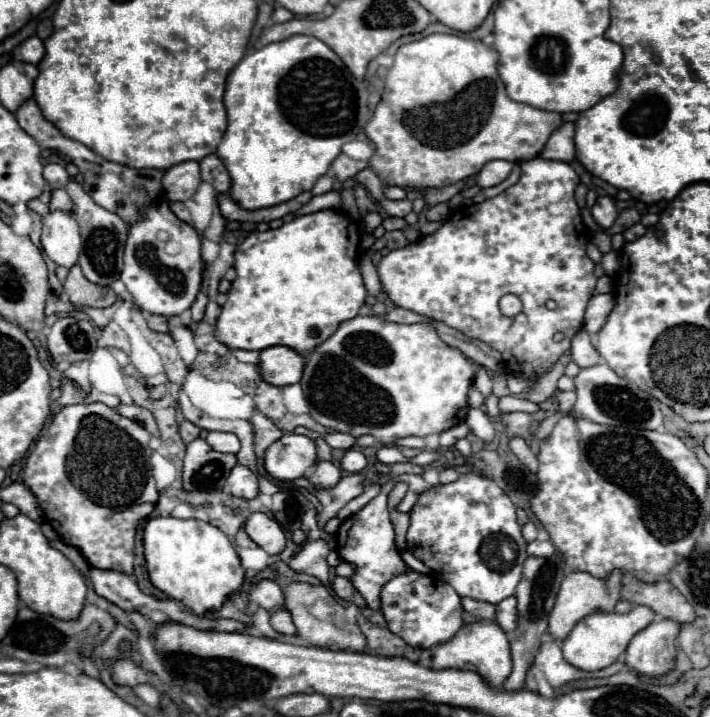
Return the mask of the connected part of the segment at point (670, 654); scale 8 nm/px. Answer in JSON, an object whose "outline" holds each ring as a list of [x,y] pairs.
{"outline":[[[672,619],[652,621],[646,629],[634,635],[630,641],[624,663],[638,671],[640,675],[664,675],[674,667],[676,659],[676,635],[680,631],[680,623]]]}

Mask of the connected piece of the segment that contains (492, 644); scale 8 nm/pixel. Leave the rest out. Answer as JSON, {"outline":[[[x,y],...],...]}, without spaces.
{"outline":[[[476,621],[464,623],[460,631],[448,641],[440,643],[432,649],[432,667],[434,669],[468,669],[484,675],[490,685],[502,687],[502,683],[512,673],[512,657],[510,657],[510,643],[506,633],[496,621]]]}

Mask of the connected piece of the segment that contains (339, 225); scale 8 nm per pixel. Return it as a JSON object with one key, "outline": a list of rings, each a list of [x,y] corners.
{"outline":[[[334,209],[296,217],[280,229],[250,233],[234,255],[236,279],[232,281],[228,301],[216,323],[216,339],[230,349],[262,351],[270,345],[286,345],[308,355],[314,347],[326,341],[342,321],[356,317],[366,299],[366,287],[356,261],[358,239],[356,223]]]}

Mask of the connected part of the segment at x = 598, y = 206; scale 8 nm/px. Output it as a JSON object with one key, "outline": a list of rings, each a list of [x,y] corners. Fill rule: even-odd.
{"outline":[[[598,197],[598,201],[592,207],[592,217],[596,219],[596,223],[602,229],[608,229],[614,223],[616,215],[618,215],[618,211],[616,211],[612,199],[610,197]]]}

